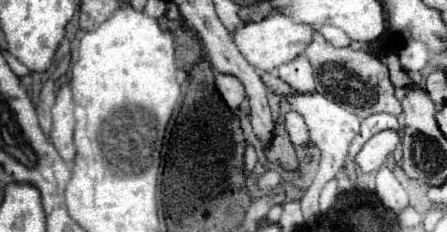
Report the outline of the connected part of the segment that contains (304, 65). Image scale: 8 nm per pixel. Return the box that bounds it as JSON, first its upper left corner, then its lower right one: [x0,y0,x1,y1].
[276,54,316,90]

